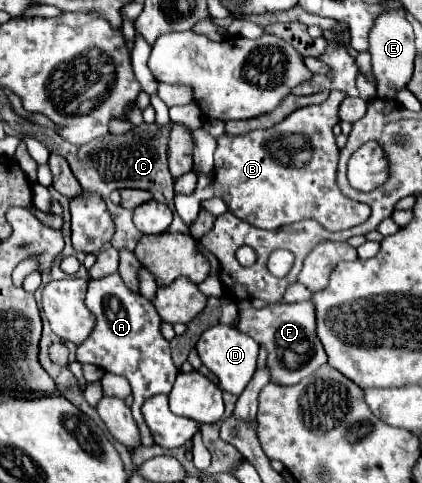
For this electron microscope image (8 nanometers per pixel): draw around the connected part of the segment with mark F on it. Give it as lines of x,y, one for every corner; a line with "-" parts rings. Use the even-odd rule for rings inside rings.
296,283
287,289
283,302
269,304
260,310
252,308
248,302
238,302
240,332
252,336
260,346
266,348
266,366
270,372
270,382
274,384
298,384
302,378
306,378
326,362
326,352
316,338
314,306
312,302
301,302
310,300
311,296
312,293
304,285

